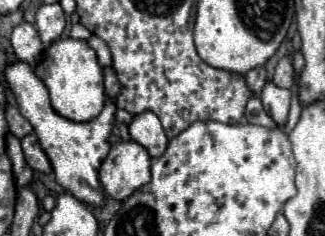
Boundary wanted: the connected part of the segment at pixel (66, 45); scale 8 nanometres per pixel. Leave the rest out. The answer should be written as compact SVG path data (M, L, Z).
M58 39L46 51L44 59L34 67L36 75L44 81L50 91L50 101L56 113L72 121L90 121L94 119L106 101L104 93L104 75L98 65L96 51L84 39Z

